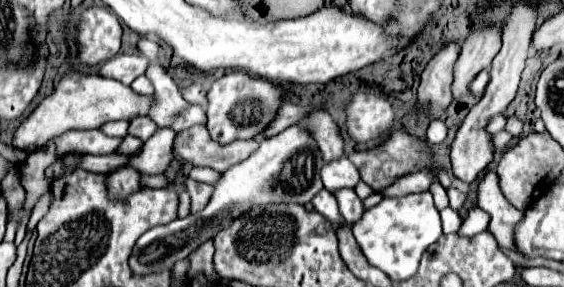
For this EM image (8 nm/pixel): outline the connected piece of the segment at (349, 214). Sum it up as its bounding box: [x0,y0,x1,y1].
[335,188,365,224]

